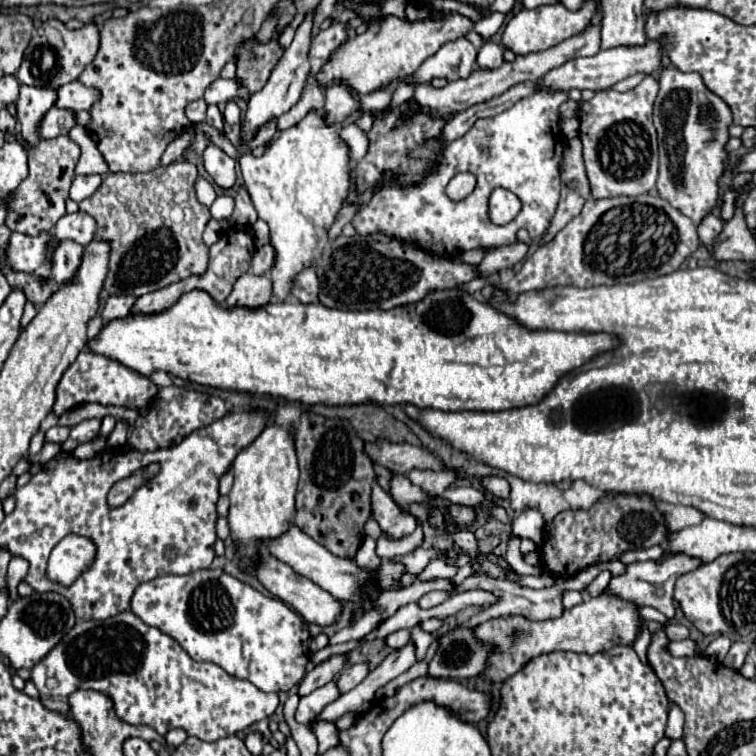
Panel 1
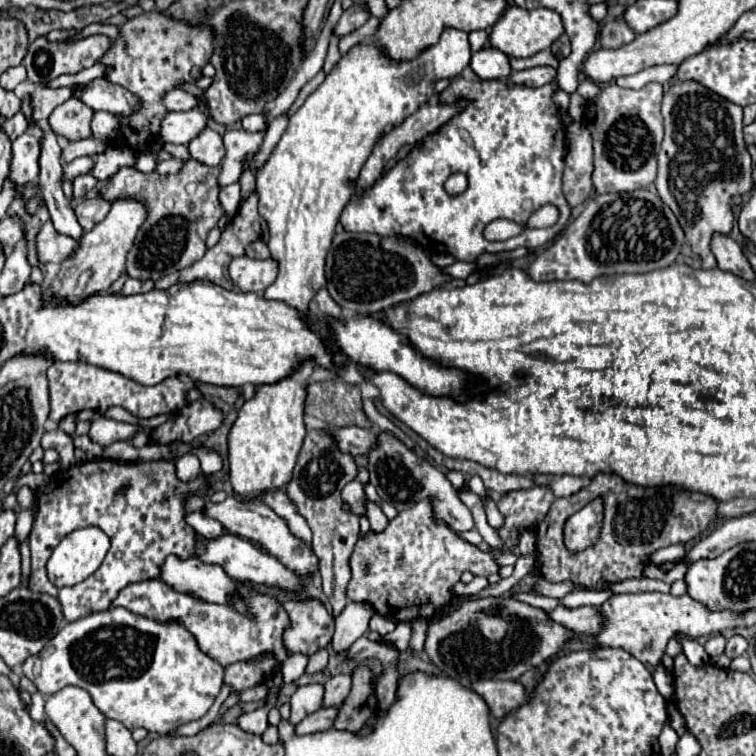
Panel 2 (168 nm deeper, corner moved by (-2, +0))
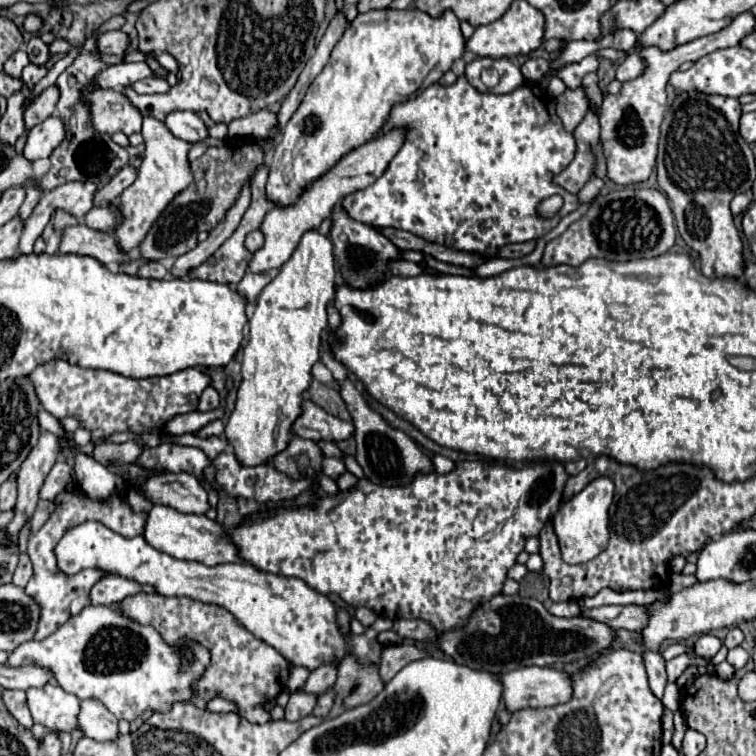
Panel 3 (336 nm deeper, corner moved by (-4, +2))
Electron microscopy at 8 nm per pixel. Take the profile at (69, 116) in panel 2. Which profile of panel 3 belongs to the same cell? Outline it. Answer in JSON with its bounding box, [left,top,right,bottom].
[91,89,141,135]

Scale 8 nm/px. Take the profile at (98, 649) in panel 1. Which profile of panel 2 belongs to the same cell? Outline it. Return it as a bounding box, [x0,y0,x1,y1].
[23,607,225,735]

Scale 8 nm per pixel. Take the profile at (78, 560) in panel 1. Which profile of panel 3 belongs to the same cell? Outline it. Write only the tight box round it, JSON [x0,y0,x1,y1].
[55,521,389,669]

